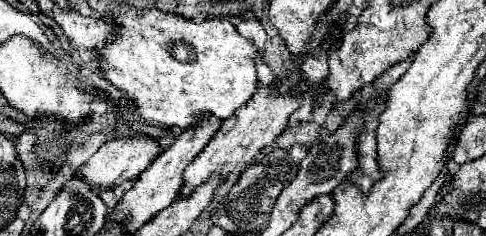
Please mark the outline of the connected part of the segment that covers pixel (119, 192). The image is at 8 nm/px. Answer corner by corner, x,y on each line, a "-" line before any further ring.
118,184
118,188
106,188
106,192
100,192
100,196
102,196
102,200
106,202
108,208
114,208
114,204
118,204
118,202
122,200
122,196
124,196
130,188
132,188
132,186
128,186
128,184

